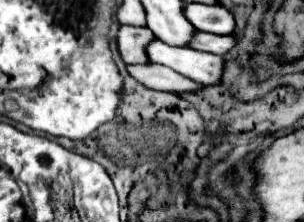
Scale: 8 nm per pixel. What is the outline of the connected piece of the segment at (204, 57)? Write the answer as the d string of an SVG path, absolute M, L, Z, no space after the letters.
M152 40L146 46L146 56L148 56L148 62L168 66L178 74L200 84L216 84L224 68L222 56L216 56L210 52L198 52L192 48L170 46L160 40Z

